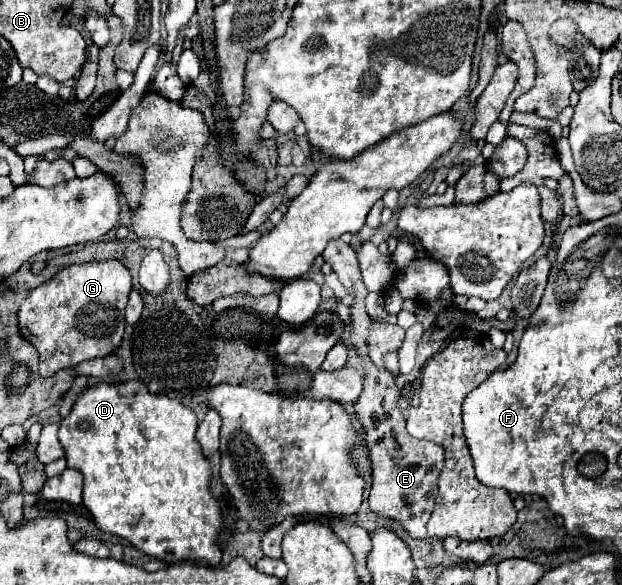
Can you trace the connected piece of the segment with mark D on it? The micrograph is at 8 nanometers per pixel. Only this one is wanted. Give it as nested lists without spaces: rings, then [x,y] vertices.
[[[104,382],[86,388],[72,412],[60,422],[58,438],[66,450],[68,468],[80,470],[84,476],[84,506],[102,532],[116,534],[140,552],[166,564],[182,560],[208,566],[220,564],[218,534],[222,530],[222,510],[210,492],[212,466],[194,438],[196,428],[196,414],[188,406],[168,396],[148,394],[142,382]]]

